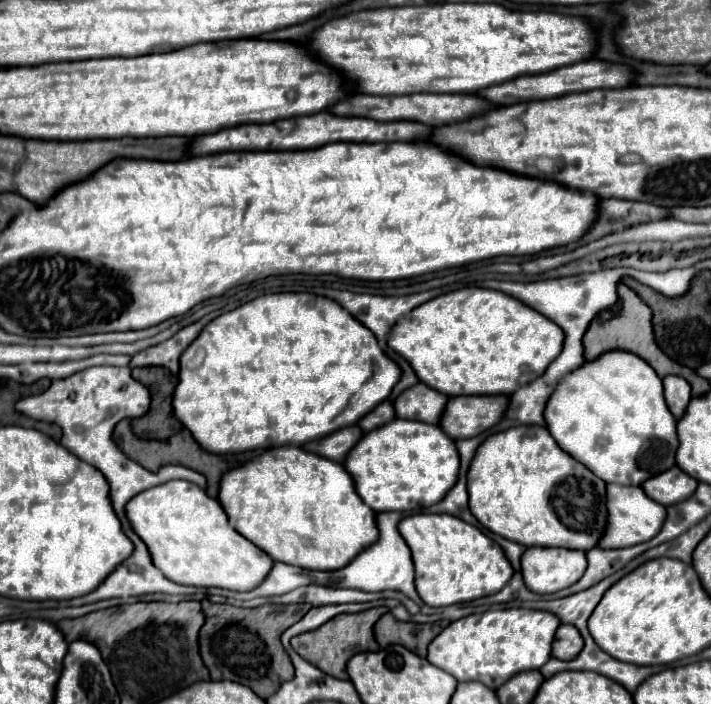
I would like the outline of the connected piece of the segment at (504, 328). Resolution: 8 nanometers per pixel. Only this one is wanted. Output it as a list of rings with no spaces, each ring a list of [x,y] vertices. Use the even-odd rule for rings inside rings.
[[[463,287],[426,301],[424,305],[404,315],[392,327],[386,339],[388,347],[400,353],[412,365],[416,377],[424,385],[448,397],[510,395],[524,383],[530,383],[544,373],[548,363],[560,353],[562,341],[564,333],[560,327],[556,327],[556,323],[550,319],[544,319],[544,315],[538,311],[524,307],[524,303],[512,299],[510,295],[480,287]]]

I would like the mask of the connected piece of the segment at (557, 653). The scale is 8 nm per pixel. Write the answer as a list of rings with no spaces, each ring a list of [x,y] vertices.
[[[560,625],[552,643],[552,657],[570,661],[582,651],[582,637],[572,625]]]

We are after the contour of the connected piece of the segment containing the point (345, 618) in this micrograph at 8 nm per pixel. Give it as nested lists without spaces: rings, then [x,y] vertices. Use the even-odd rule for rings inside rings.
[[[376,607],[376,609],[368,609],[362,613],[354,613],[354,615],[338,615],[336,619],[330,619],[328,623],[318,627],[316,631],[294,637],[292,647],[298,655],[302,655],[312,665],[320,667],[324,673],[328,673],[336,679],[348,679],[346,663],[352,655],[361,652],[375,652],[380,649],[375,640],[373,628],[378,617],[384,613],[386,613],[386,607]],[[366,633],[368,634],[366,635]]]

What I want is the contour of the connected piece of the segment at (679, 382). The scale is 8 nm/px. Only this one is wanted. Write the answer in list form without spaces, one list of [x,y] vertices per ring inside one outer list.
[[[666,375],[662,379],[664,383],[664,399],[666,399],[666,405],[670,409],[670,413],[680,419],[690,403],[690,385],[686,379],[682,377],[676,377],[676,375]]]

